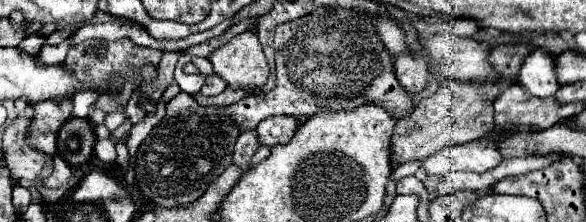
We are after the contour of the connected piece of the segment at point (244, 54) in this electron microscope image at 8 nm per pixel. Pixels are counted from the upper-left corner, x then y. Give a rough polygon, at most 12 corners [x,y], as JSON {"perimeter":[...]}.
{"perimeter":[[254,31],[208,59],[232,87],[264,85],[270,73]]}

